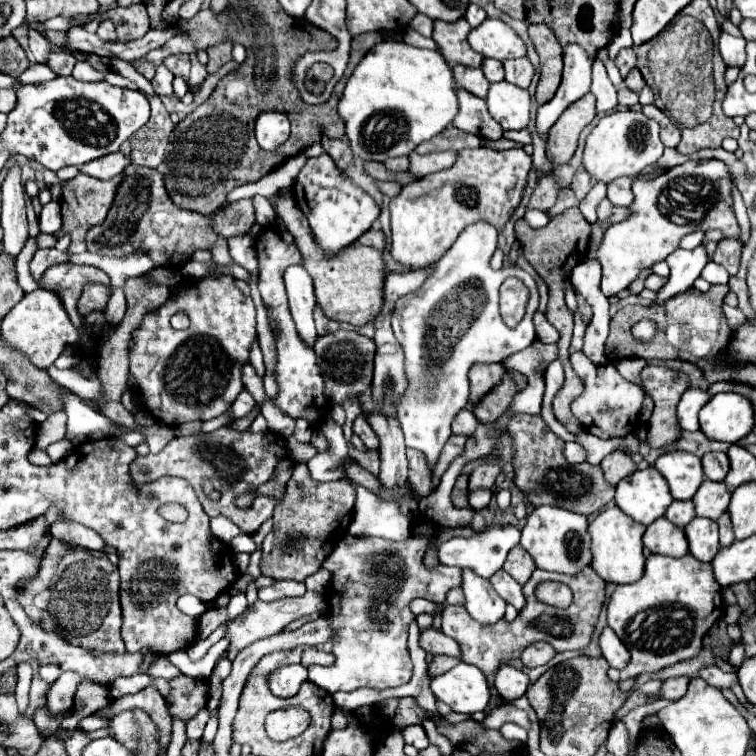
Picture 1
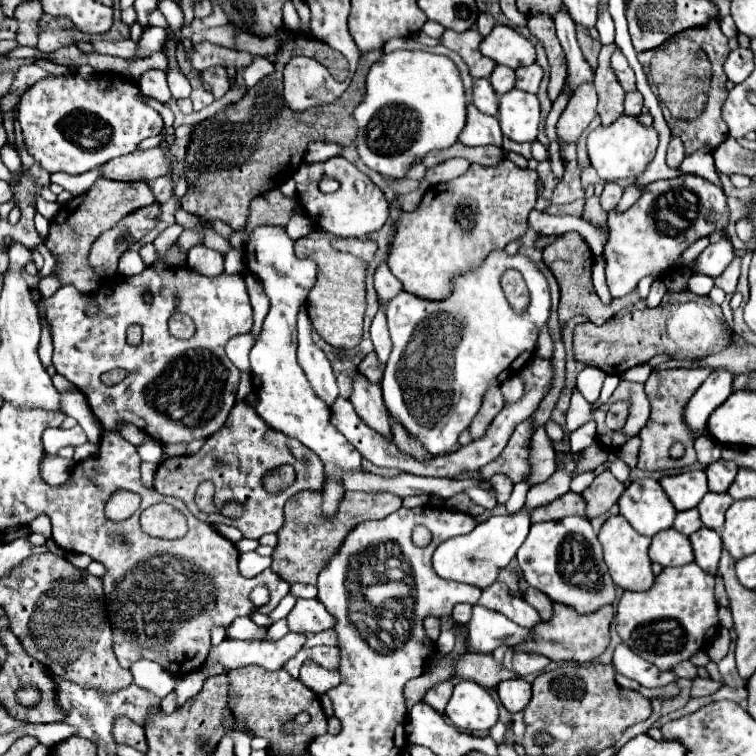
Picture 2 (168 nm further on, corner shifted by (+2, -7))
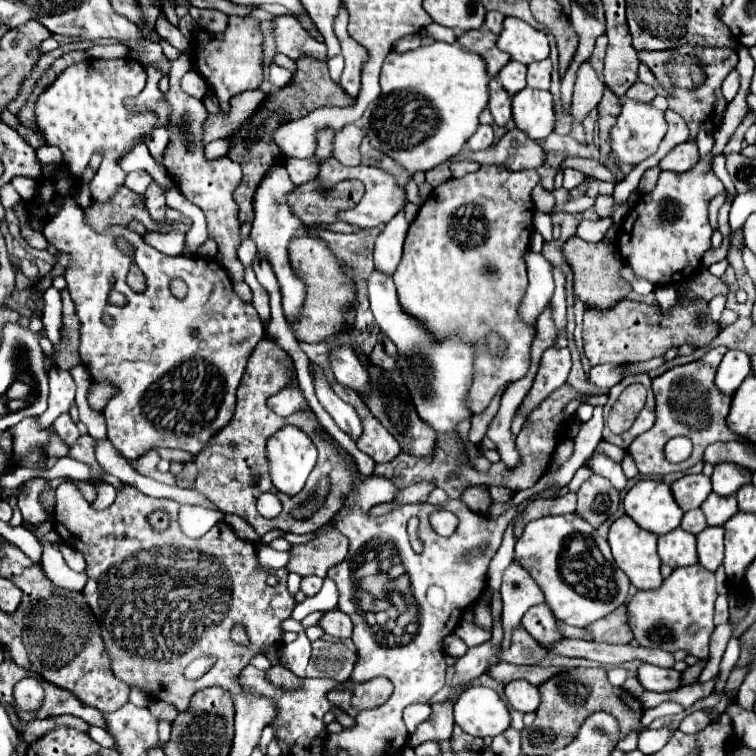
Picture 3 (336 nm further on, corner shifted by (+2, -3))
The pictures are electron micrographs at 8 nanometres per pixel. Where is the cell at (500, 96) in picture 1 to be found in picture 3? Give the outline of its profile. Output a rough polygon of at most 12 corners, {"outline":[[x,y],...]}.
{"outline":[[524,88],[512,116],[530,138],[544,140],[556,126],[554,98]]}

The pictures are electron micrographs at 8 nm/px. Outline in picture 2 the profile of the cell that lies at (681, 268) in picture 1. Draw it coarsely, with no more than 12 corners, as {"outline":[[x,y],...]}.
{"outline":[[726,236],[694,260],[694,274],[720,276],[732,262]]}

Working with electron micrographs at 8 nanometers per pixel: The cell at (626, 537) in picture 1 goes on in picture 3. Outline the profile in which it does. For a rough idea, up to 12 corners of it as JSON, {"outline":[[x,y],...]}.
{"outline":[[630,516],[610,526],[614,560],[638,590],[662,586],[656,534]]}

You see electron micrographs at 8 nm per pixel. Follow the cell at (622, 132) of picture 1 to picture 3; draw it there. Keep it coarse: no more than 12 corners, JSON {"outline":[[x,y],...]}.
{"outline":[[626,98],[610,132],[612,160],[640,164],[668,124],[650,102]]}

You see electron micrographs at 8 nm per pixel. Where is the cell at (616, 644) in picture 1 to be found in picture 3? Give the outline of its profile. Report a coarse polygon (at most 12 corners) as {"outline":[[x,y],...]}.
{"outline":[[654,664],[638,668],[640,684],[650,692],[674,692],[682,674]]}

